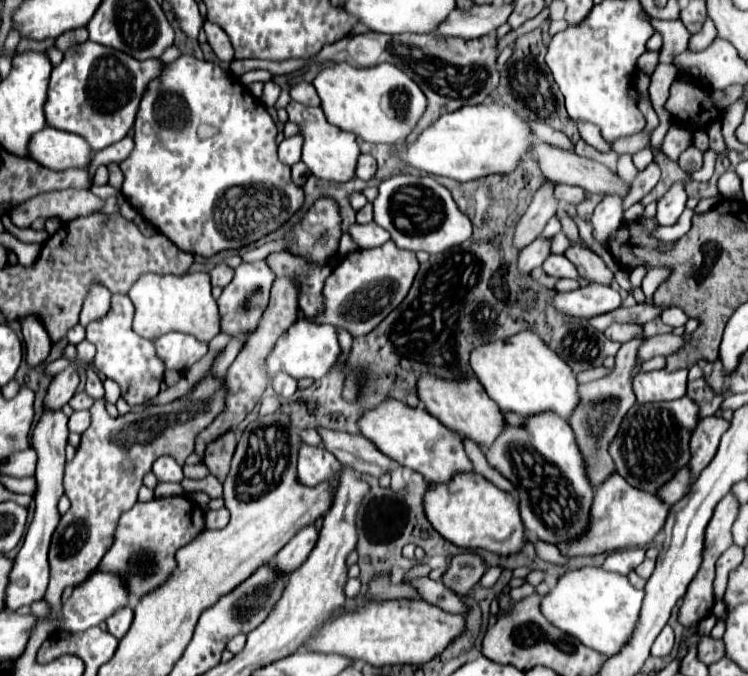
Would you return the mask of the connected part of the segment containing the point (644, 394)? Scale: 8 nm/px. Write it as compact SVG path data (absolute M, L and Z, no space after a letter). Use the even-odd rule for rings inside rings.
M666 369L638 373L634 377L634 395L638 403L652 401L672 401L686 395L686 369L678 369L668 373Z

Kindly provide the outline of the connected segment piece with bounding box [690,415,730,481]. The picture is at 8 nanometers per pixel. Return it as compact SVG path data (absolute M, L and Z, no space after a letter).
M706 417L700 419L698 427L692 433L692 461L690 461L690 471L692 471L692 481L700 475L700 471L712 461L712 457L716 455L720 437L724 435L724 431L730 429L730 423L724 417Z

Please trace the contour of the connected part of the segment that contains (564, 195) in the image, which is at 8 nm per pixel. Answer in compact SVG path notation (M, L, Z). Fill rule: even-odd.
M556 185L554 187L554 195L562 205L564 203L578 205L586 197L586 191L582 187L574 187L574 185Z

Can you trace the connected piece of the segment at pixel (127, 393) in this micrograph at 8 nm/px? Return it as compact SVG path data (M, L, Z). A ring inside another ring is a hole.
M120 293L112 295L110 311L102 319L88 323L86 339L96 345L96 357L94 357L96 371L120 385L120 397L128 405L146 405L160 391L164 363L156 357L154 345L148 339L142 339L138 333L134 333L132 317L134 317L134 305L130 297Z

